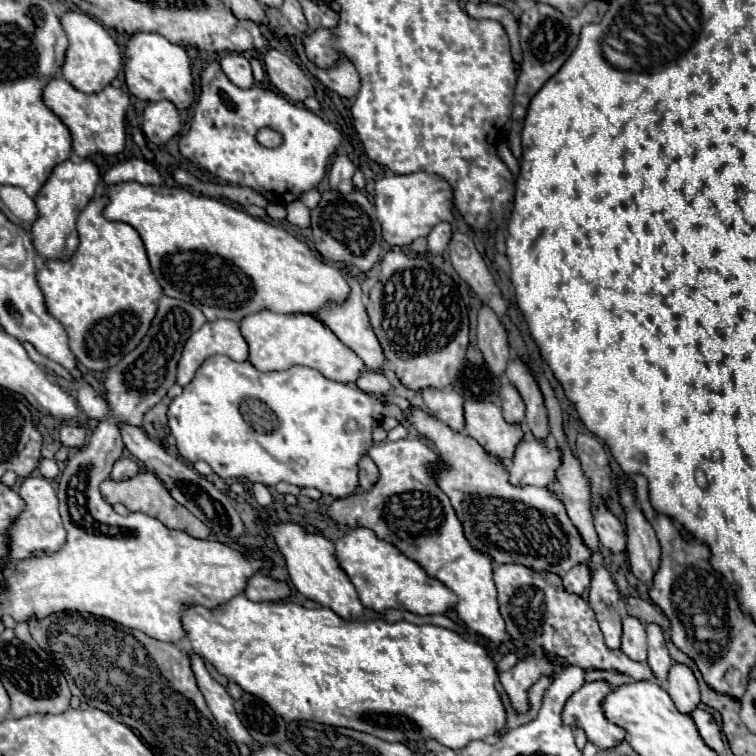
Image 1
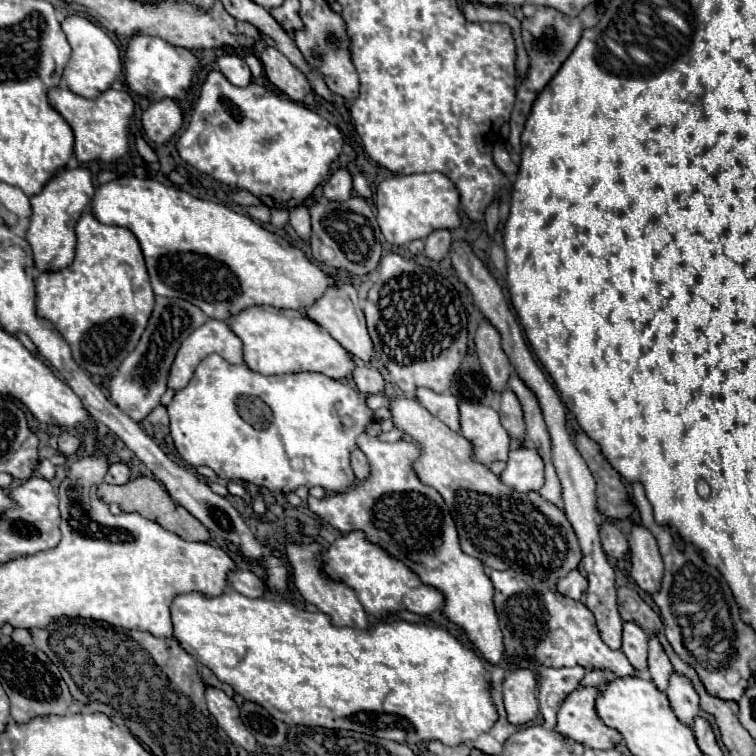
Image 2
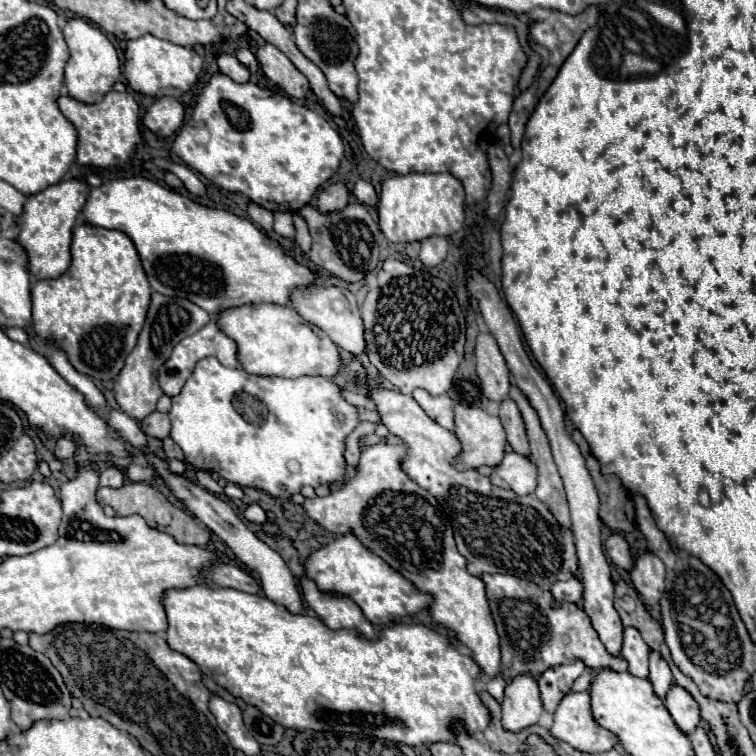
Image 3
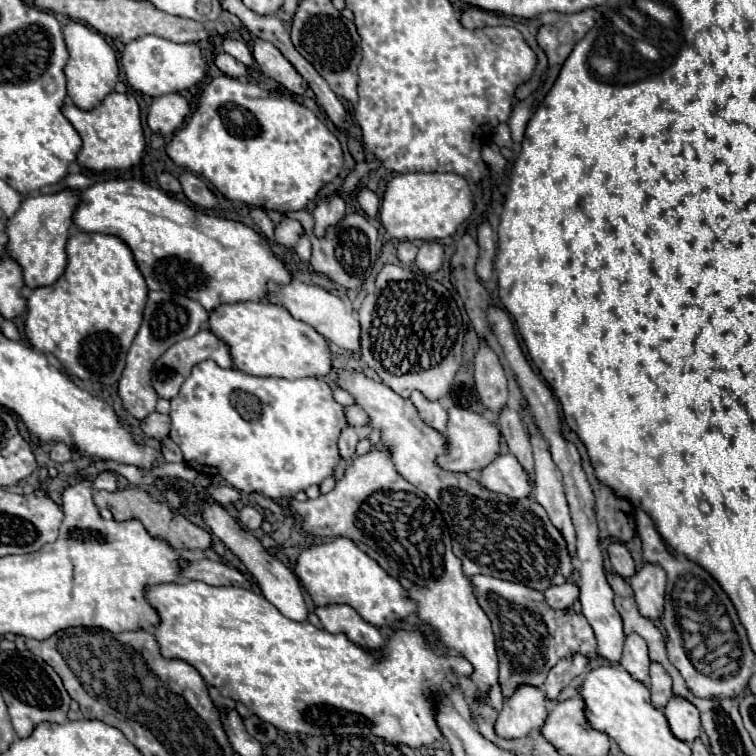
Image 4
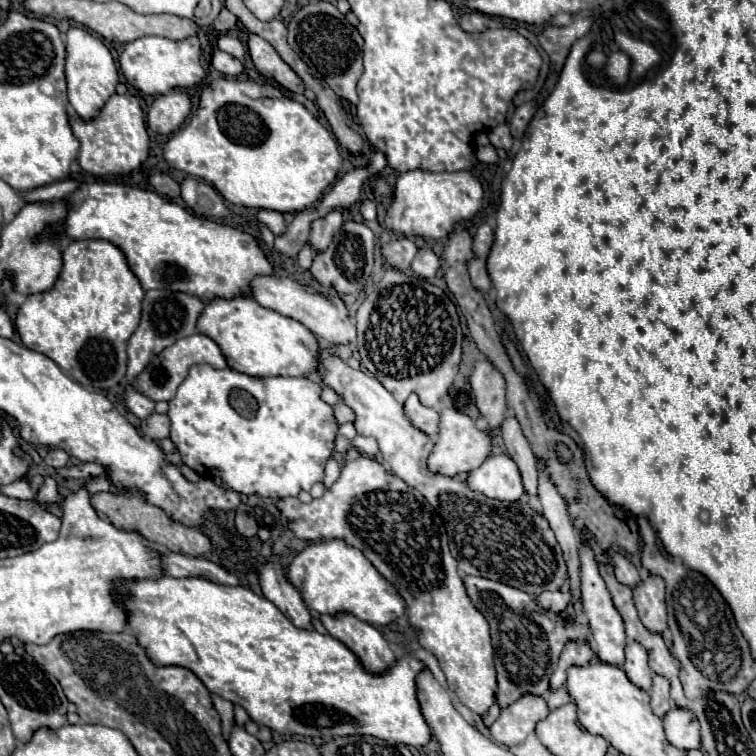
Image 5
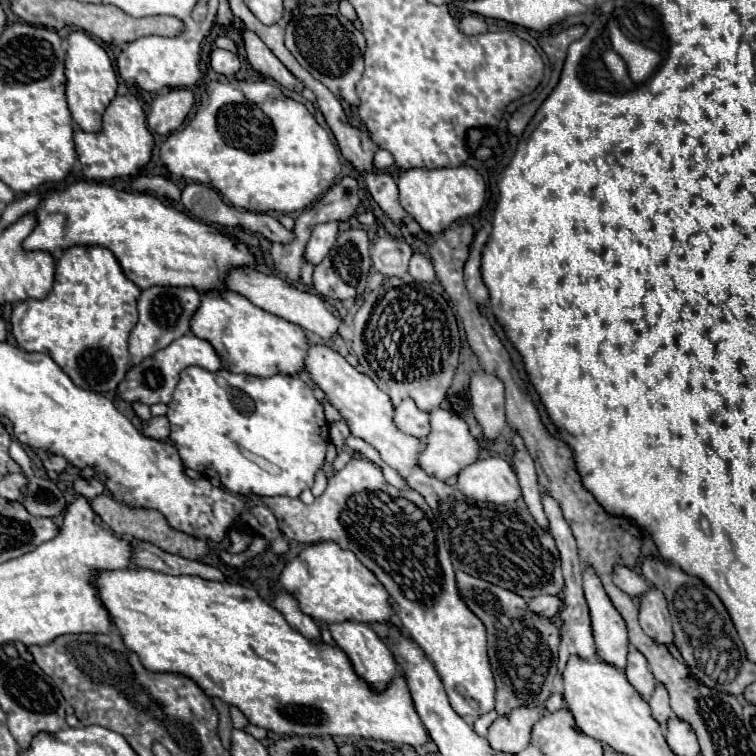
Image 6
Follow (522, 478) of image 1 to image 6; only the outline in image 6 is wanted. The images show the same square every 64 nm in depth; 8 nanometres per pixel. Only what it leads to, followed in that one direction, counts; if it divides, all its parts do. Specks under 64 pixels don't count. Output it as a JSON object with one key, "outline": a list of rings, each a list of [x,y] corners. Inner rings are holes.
{"outline":[[[500,456],[478,460],[458,474],[458,488],[476,500],[512,504],[520,498],[520,484],[512,464]]]}

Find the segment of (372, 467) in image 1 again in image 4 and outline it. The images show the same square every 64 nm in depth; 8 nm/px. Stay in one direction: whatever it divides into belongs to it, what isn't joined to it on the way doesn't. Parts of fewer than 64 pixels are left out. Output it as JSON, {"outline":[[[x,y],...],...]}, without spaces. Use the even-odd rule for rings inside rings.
{"outline":[[[350,426],[350,428],[346,428],[346,430],[340,434],[340,440],[338,440],[340,456],[342,456],[344,460],[352,460],[352,458],[356,456],[356,444],[358,444],[358,440],[360,440],[362,436],[366,436],[366,434],[368,434],[368,430],[364,430],[364,426],[360,426],[360,428]]]}

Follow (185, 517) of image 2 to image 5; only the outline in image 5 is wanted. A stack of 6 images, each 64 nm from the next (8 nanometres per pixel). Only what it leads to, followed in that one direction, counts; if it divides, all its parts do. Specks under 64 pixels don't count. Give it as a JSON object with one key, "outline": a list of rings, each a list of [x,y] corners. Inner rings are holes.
{"outline":[[[96,492],[96,494],[92,494],[92,506],[98,512],[104,512],[108,516],[108,520],[112,524],[116,524],[116,528],[136,528],[146,540],[164,544],[172,552],[200,556],[200,554],[210,550],[210,540],[208,540],[206,534],[202,534],[198,528],[190,528],[190,526],[184,526],[180,522],[174,522],[162,508],[148,504],[144,496],[128,494],[128,492],[124,492],[124,494]]]}

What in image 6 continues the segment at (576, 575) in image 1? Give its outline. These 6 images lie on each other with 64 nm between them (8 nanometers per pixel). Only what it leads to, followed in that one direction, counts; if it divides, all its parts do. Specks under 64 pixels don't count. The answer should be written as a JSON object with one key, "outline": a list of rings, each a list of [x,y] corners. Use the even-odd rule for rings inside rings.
{"outline":[[[544,594],[544,596],[536,596],[536,598],[532,598],[528,606],[530,606],[532,612],[536,612],[536,614],[540,614],[540,616],[550,616],[550,618],[552,618],[552,616],[556,616],[556,614],[562,610],[564,602],[562,602],[560,596]]]}

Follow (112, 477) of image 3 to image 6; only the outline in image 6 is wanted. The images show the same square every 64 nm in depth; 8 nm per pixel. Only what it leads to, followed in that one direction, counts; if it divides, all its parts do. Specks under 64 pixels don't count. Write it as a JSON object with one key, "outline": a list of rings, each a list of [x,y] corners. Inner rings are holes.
{"outline":[[[78,478],[74,482],[74,488],[76,488],[78,494],[86,496],[88,500],[96,498],[98,494],[102,494],[106,490],[106,486],[104,486],[104,482],[100,478]]]}

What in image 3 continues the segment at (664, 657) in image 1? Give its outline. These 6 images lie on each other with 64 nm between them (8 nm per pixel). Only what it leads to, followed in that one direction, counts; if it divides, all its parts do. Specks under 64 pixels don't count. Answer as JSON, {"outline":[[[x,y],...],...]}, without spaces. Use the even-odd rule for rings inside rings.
{"outline":[[[652,650],[650,652],[650,682],[654,686],[654,692],[660,696],[660,698],[666,698],[666,692],[672,684],[672,672],[670,672],[670,666],[668,662],[660,656],[658,650]]]}

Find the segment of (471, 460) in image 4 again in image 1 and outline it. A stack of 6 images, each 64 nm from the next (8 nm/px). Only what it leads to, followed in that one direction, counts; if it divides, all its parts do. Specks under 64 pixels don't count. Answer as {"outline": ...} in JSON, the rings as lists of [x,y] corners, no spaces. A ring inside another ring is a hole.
{"outline":[[[468,400],[464,406],[466,432],[478,440],[492,456],[510,460],[518,442],[524,438],[524,428],[518,422],[506,422],[502,408],[494,402]]]}

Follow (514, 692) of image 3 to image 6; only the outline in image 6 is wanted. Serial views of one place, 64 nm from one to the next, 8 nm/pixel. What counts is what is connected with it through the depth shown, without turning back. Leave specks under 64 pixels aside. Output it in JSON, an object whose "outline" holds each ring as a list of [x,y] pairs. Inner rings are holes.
{"outline":[[[520,706],[514,708],[510,714],[500,716],[488,730],[488,740],[492,748],[508,754],[522,752],[530,742],[530,732],[536,720],[544,716],[544,706]]]}

